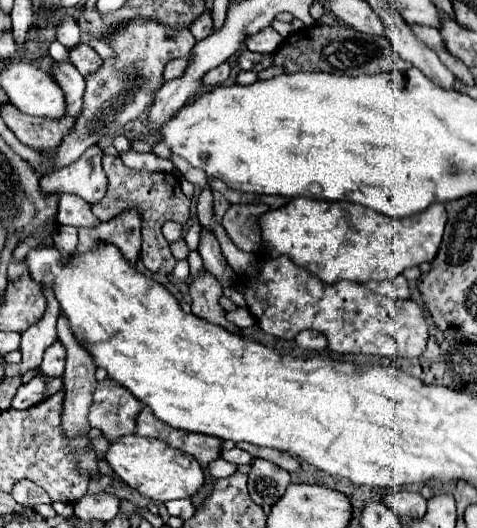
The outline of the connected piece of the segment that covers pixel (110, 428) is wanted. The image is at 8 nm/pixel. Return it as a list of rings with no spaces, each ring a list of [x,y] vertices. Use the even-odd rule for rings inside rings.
[[[112,380],[98,384],[94,392],[94,402],[90,408],[92,428],[102,430],[102,434],[114,442],[124,434],[134,432],[134,420],[142,408],[142,402],[136,400],[128,390],[118,386]]]

